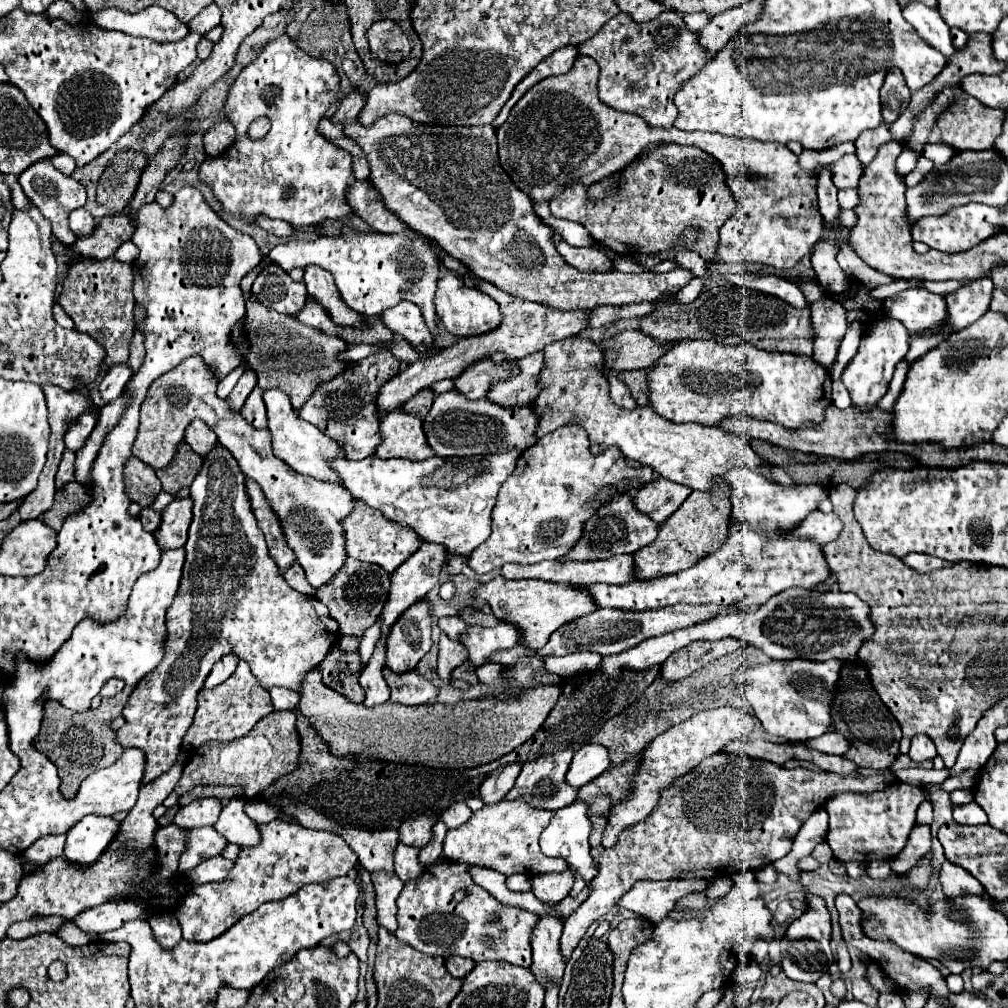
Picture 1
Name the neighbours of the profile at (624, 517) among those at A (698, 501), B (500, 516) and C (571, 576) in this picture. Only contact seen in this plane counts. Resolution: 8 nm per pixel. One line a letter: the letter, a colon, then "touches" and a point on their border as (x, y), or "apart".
A: touches (649, 543)
B: touches (592, 516)
C: touches (598, 559)

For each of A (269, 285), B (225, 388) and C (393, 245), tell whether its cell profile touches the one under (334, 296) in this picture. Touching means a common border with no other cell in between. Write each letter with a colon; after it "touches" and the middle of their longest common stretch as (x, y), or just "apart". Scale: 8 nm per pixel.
A: touches (306, 288)
B: apart
C: touches (336, 287)

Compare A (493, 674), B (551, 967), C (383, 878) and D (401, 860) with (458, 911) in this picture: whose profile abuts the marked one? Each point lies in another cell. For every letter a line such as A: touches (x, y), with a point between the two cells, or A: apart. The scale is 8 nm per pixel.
A: apart
B: touches (530, 942)
C: touches (397, 907)
D: touches (415, 877)

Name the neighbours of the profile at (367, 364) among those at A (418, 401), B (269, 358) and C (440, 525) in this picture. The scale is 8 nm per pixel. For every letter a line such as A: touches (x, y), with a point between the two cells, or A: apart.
A: apart
B: touches (322, 382)
C: touches (359, 459)

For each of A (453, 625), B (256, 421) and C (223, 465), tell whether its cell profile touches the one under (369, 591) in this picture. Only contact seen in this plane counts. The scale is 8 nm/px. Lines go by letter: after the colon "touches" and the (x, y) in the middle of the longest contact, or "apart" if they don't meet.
A: apart
B: touches (333, 575)
C: touches (329, 613)

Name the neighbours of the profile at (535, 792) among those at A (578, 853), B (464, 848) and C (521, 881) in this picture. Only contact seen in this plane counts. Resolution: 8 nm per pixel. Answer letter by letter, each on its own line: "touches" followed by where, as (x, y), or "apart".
A: touches (564, 806)
B: touches (531, 803)
C: apart

